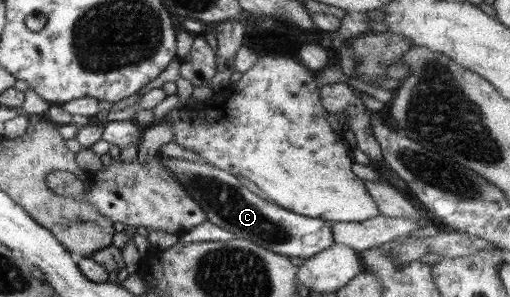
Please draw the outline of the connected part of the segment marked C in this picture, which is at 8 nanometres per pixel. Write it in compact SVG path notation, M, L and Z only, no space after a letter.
M164 158L163 165L186 193L205 211L208 226L231 231L236 238L252 241L296 261L304 261L336 244L331 224L317 217L306 217L264 200L248 190L235 175L209 163Z

